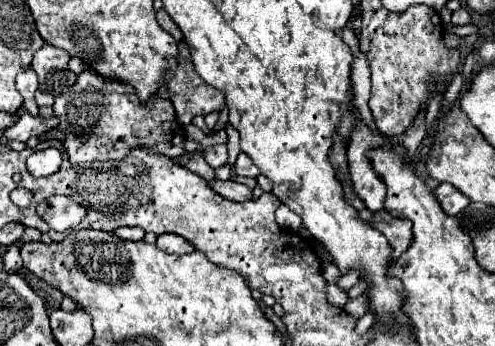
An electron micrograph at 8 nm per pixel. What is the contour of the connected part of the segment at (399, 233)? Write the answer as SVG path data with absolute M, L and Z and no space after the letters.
M386 210L376 212L368 220L368 224L388 238L392 246L392 256L390 256L392 260L396 260L408 248L408 242L412 242L412 222L392 218L390 214L386 214Z

